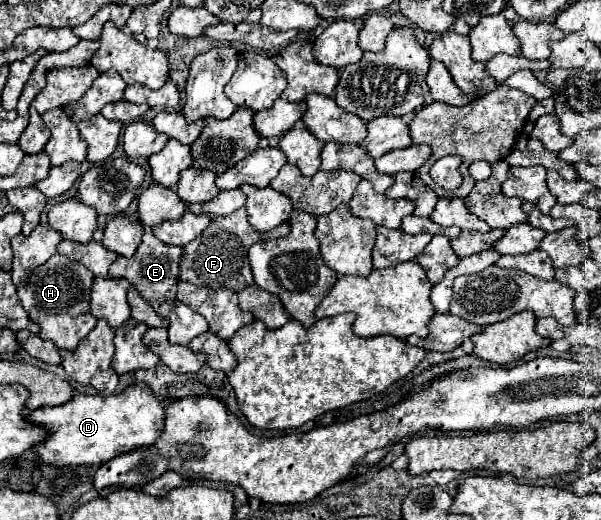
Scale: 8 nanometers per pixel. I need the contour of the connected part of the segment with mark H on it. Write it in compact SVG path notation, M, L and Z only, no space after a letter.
M54 254L46 264L30 274L30 282L18 290L18 298L22 300L30 320L40 326L42 340L50 340L64 350L76 350L78 342L88 336L88 332L96 326L96 318L88 310L92 278L92 272L80 262L60 254Z

